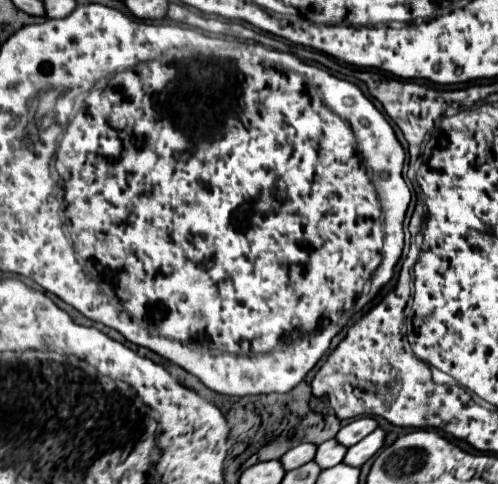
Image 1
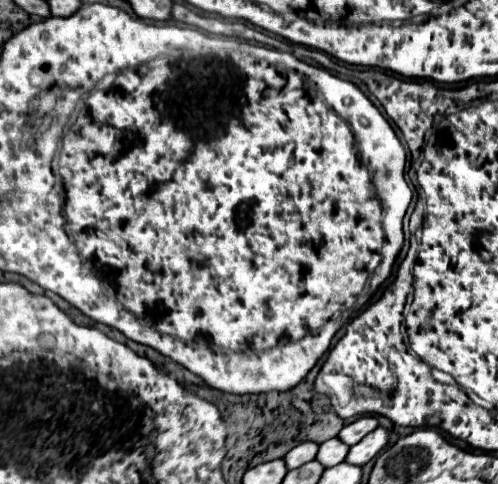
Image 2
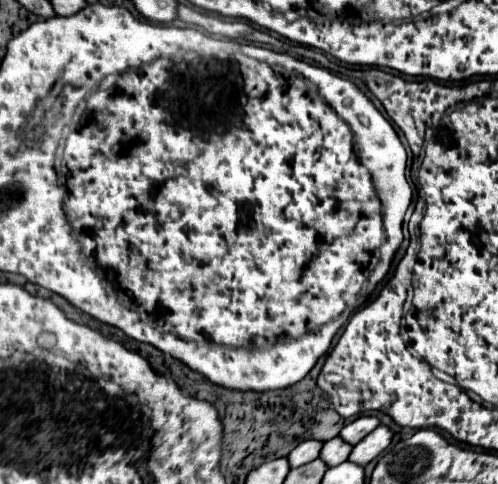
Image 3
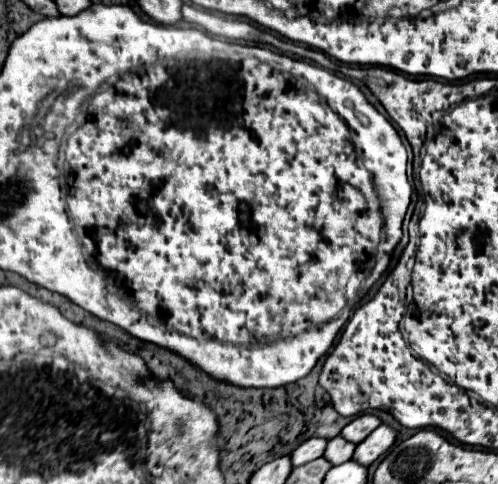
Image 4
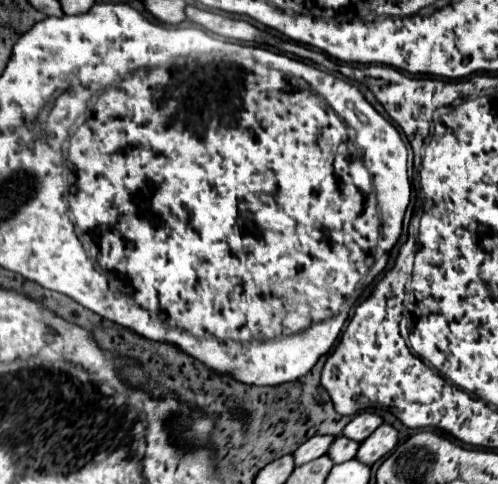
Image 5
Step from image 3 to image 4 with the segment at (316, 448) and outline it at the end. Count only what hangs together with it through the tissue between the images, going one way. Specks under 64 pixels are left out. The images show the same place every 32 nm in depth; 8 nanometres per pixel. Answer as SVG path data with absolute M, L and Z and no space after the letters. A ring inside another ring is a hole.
M310 438L306 442L302 442L292 454L290 454L290 460L292 460L292 466L302 466L310 460L316 460L322 456L324 448L326 448L328 440L324 438Z

